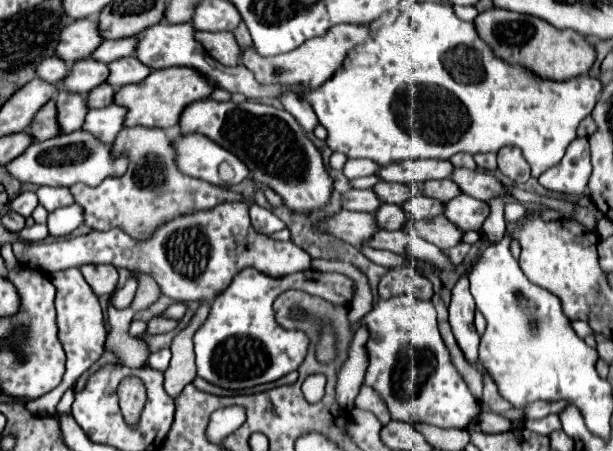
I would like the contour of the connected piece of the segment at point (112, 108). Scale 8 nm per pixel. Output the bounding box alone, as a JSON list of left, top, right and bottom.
[82,104,124,144]

